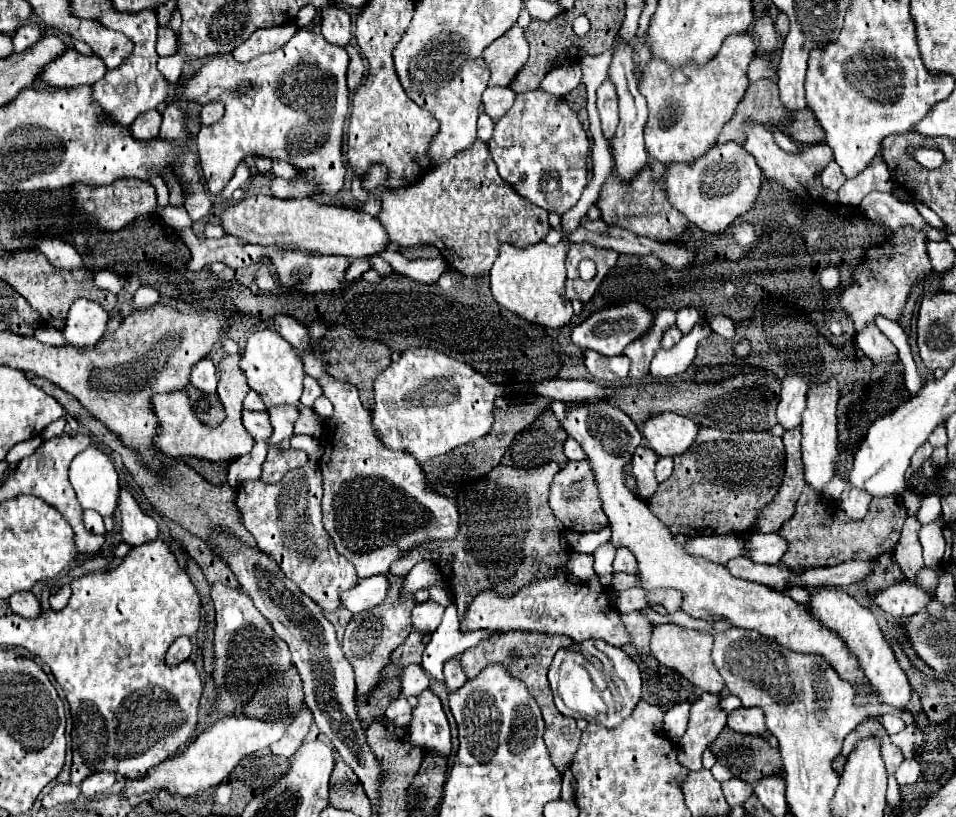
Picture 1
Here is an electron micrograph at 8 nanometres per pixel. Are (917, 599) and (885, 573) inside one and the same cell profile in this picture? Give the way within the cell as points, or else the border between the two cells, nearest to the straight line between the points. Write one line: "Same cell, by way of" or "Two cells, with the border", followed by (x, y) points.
Two cells, with the border (871, 596), (877, 594), (877, 592), (880, 592), (882, 589), (888, 588), (889, 586), (908, 581)

